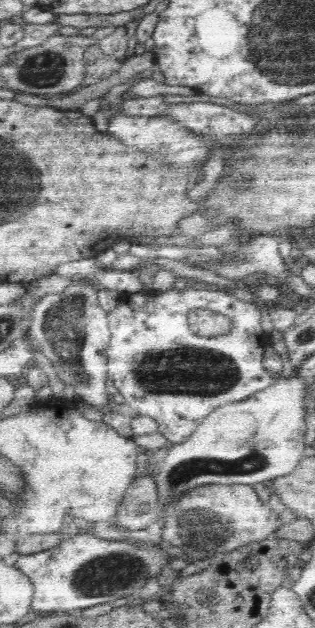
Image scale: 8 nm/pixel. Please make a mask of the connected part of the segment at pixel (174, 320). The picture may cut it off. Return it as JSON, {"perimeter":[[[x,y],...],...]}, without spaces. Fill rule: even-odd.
{"perimeter":[[[190,287],[185,290],[178,291],[176,288],[168,290],[163,294],[154,294],[153,292],[132,293],[126,301],[119,301],[116,308],[108,313],[109,330],[111,331],[111,342],[106,350],[108,376],[114,380],[114,385],[118,389],[125,400],[125,403],[139,415],[146,415],[153,418],[158,423],[157,431],[164,435],[172,444],[180,444],[184,442],[195,430],[202,424],[205,416],[208,416],[213,410],[219,406],[231,402],[250,399],[256,392],[261,392],[268,386],[273,386],[281,378],[281,373],[270,373],[264,365],[262,365],[262,356],[264,356],[264,347],[266,342],[262,342],[266,332],[261,329],[261,310],[256,303],[249,303],[238,297],[236,294],[228,294],[228,290],[214,291],[212,290],[193,290]],[[197,308],[208,308],[212,312],[224,315],[232,321],[232,329],[220,336],[218,339],[212,337],[196,336],[189,328],[188,315]]]}

